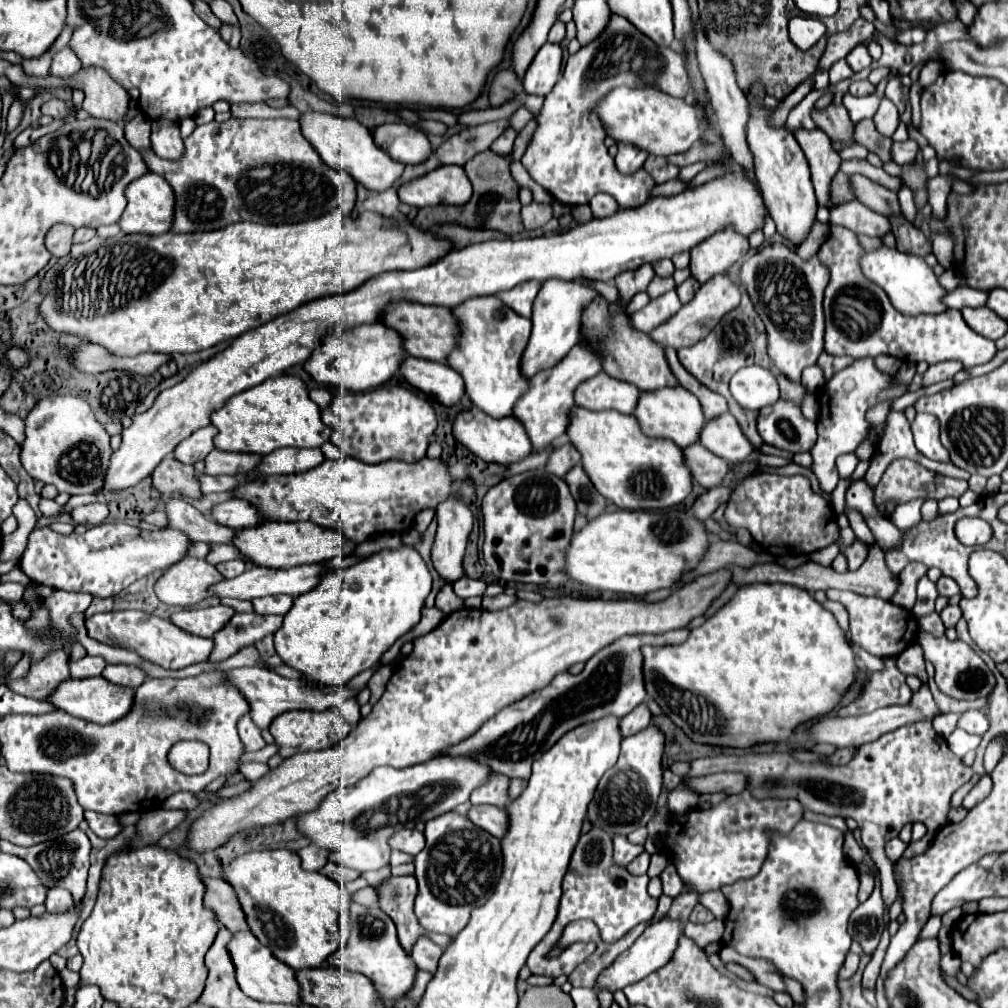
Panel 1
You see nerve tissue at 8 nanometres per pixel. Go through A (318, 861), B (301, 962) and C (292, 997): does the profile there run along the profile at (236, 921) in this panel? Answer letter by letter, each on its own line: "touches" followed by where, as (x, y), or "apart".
A: apart
B: touches (239, 902)
C: touches (240, 931)

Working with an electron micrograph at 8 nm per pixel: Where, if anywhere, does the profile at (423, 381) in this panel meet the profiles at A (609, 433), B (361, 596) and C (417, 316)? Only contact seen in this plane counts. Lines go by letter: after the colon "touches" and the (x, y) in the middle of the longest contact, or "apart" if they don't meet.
A: apart
B: apart
C: touches (426, 359)

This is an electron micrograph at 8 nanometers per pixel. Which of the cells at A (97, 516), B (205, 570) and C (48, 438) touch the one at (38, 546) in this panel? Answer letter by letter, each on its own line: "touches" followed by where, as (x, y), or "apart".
A: touches (97, 524)
B: touches (174, 562)
C: apart

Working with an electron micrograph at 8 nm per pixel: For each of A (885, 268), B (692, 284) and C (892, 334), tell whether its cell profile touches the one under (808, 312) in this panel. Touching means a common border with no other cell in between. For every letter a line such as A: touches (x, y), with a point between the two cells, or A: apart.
A: apart
B: apart
C: touches (823, 297)

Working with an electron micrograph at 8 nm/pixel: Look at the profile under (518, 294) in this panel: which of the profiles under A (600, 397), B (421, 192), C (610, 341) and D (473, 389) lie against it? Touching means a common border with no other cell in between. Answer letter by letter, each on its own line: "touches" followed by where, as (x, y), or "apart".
A: apart
B: apart
C: apart
D: touches (511, 308)

